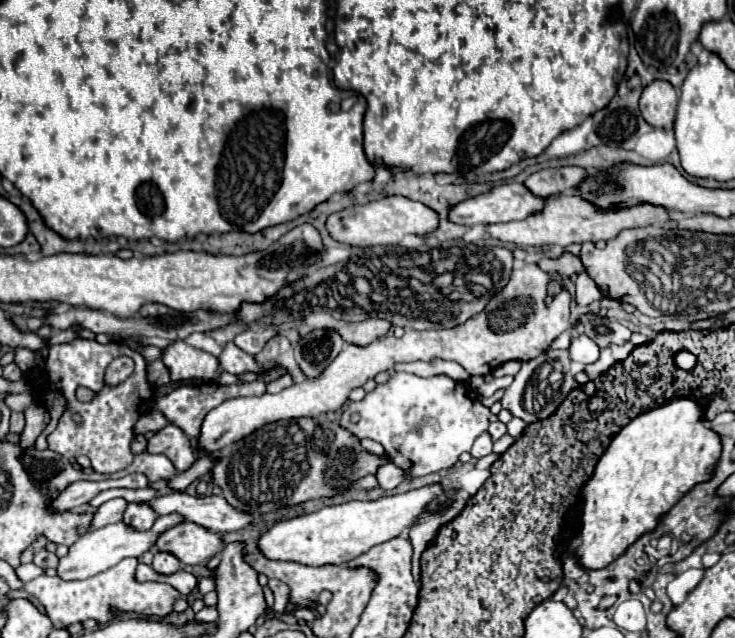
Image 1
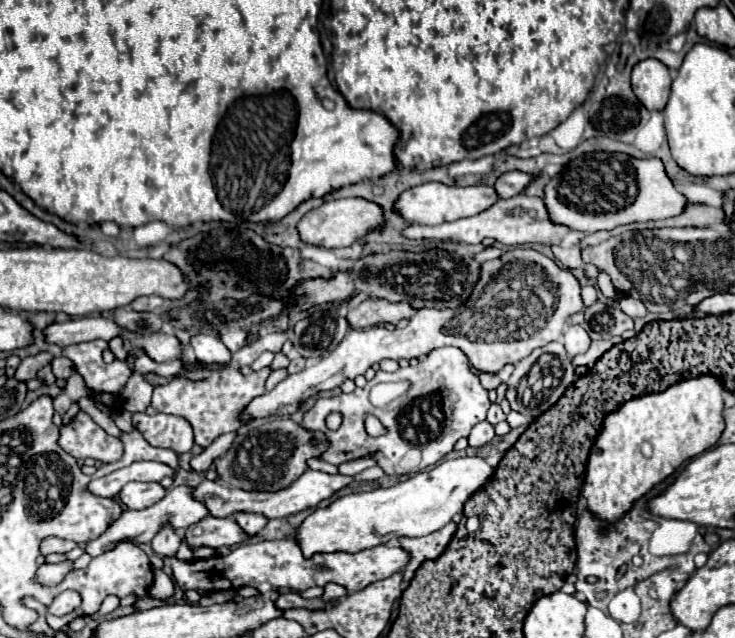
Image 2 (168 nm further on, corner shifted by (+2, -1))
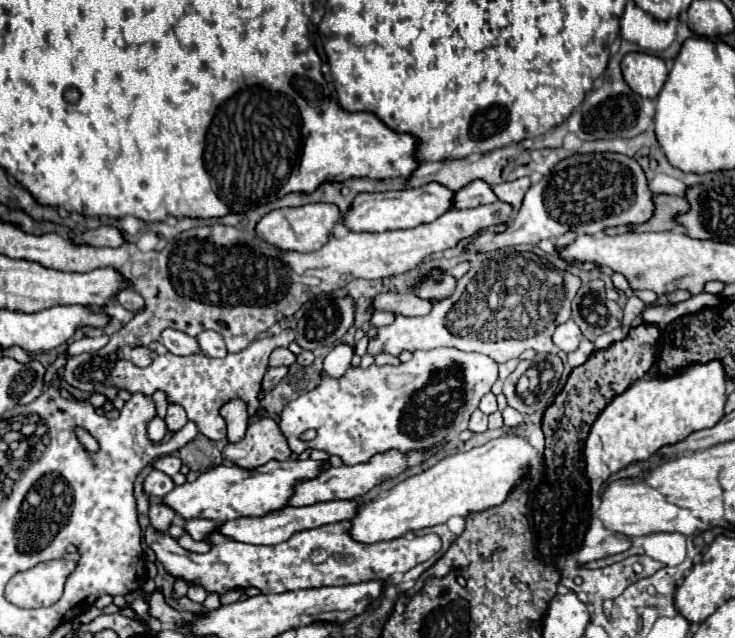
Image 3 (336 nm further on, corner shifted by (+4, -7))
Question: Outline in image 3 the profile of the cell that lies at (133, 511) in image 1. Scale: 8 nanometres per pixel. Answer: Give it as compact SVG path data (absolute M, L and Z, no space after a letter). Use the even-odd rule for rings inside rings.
M153 469L145 479L145 493L151 499L163 499L169 491L173 491L173 487L175 487L173 479L157 469Z

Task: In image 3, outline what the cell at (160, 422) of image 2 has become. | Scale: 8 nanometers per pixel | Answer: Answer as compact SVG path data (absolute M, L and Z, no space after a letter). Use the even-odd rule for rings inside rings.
M169 403L167 415L165 415L165 423L167 423L169 431L179 431L187 423L187 415L185 415L183 407L177 405L177 403Z

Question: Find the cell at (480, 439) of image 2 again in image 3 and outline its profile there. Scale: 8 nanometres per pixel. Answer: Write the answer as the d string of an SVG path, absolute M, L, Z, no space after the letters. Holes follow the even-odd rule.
M475 409L471 419L469 419L469 429L475 433L483 433L487 429L487 415L481 413L479 409Z

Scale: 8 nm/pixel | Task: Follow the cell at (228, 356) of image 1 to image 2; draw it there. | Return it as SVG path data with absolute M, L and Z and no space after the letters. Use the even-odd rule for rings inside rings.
M197 335L191 339L195 355L203 363L229 363L231 351L219 339L219 335Z

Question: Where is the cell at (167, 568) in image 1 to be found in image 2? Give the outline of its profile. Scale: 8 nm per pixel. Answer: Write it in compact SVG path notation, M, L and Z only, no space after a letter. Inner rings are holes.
M171 527L161 529L161 531L155 535L153 543L151 543L153 551L155 551L157 555L161 555L161 557L175 557L179 545L181 545L181 537L179 537Z

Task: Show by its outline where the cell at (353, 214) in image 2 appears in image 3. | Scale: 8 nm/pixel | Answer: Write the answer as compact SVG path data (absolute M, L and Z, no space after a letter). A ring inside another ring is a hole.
M329 203L285 207L285 209L273 209L267 215L263 215L257 221L255 229L263 237L263 241L267 241L269 245L275 245L277 249L309 253L309 251L317 251L319 247L323 247L323 243L327 243L327 239L331 237L333 225L339 221L339 215L343 213Z

